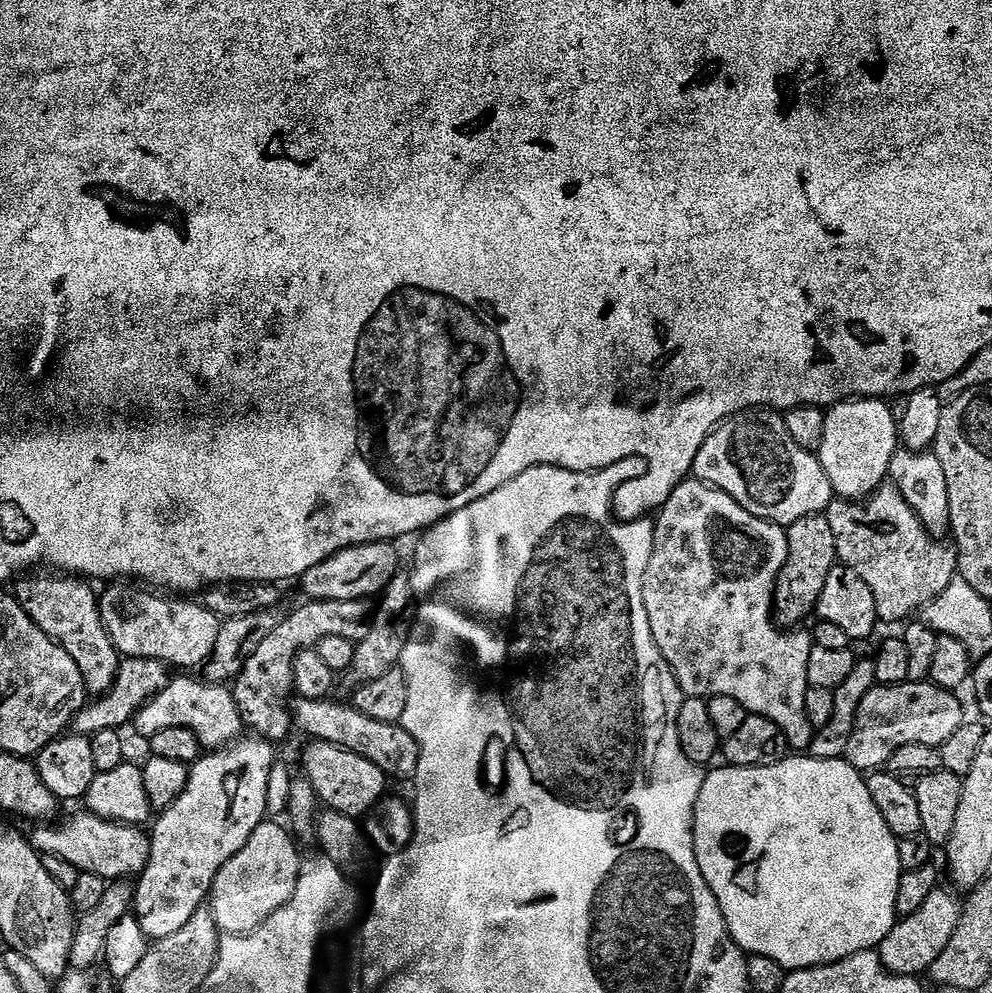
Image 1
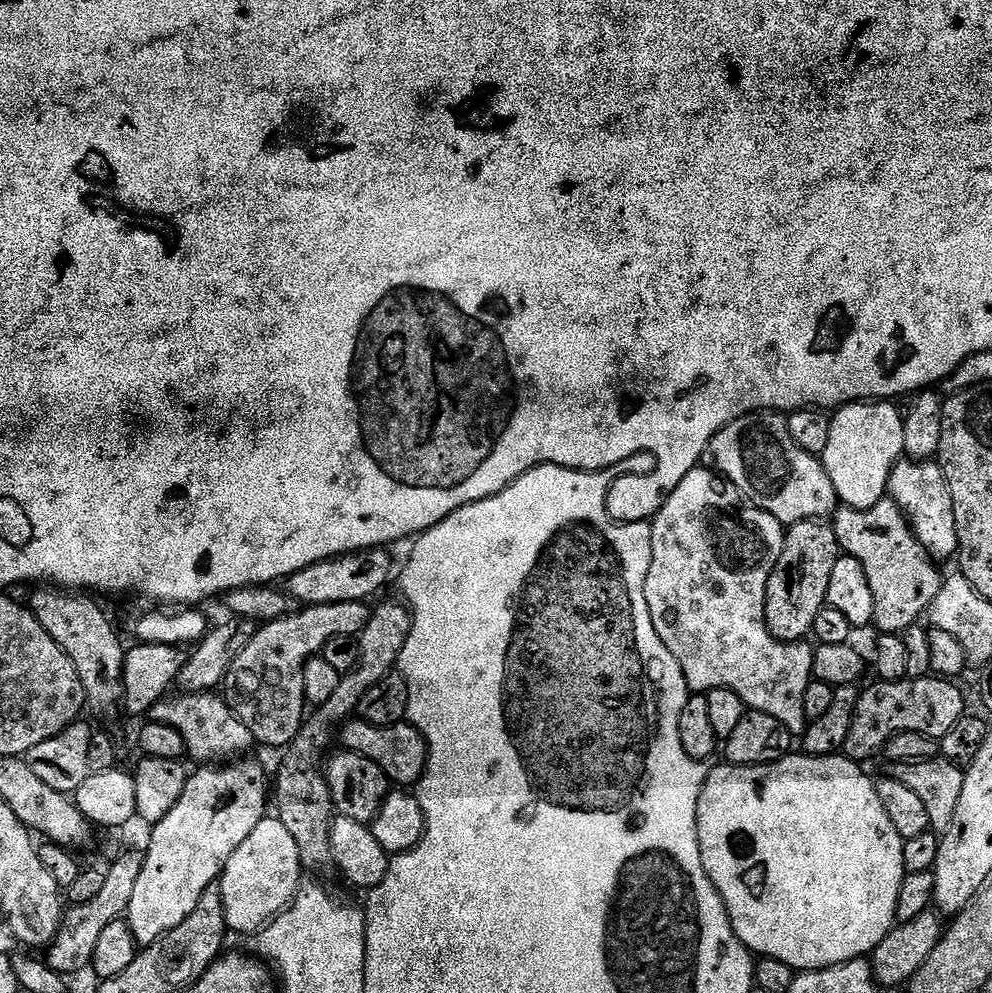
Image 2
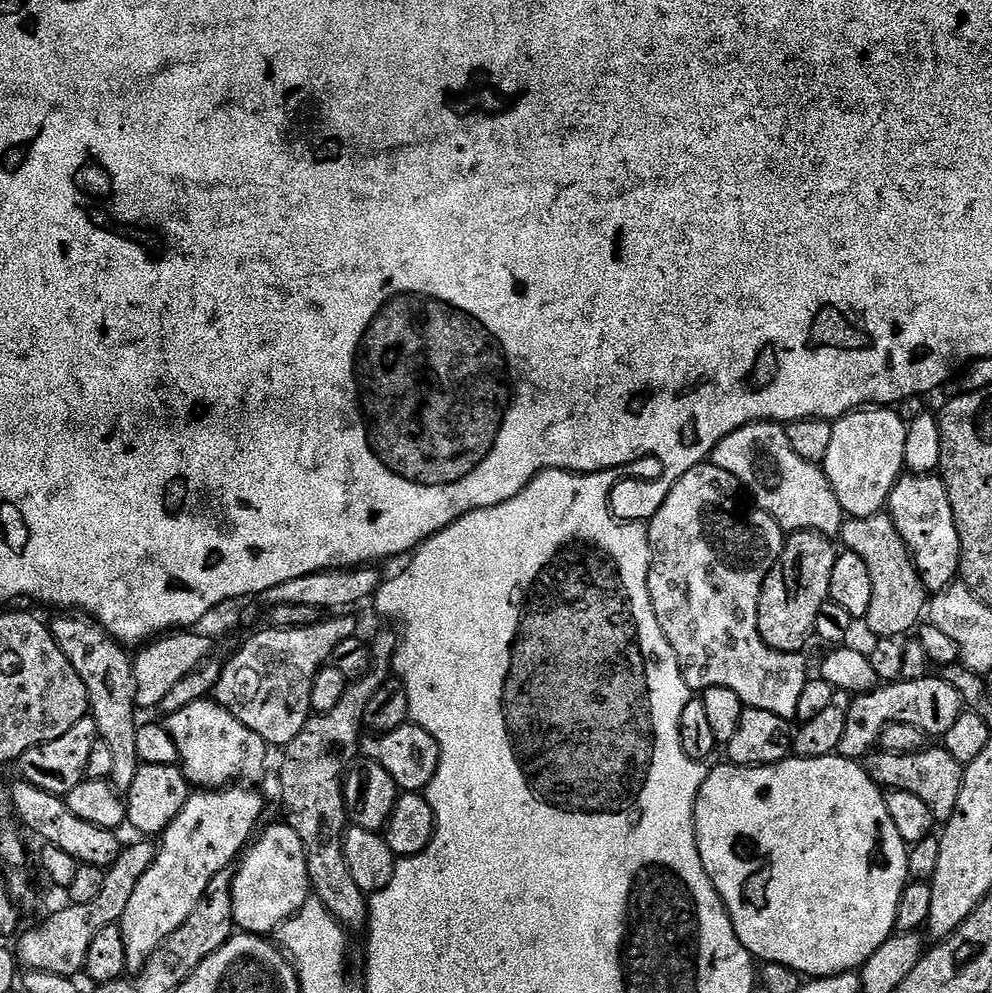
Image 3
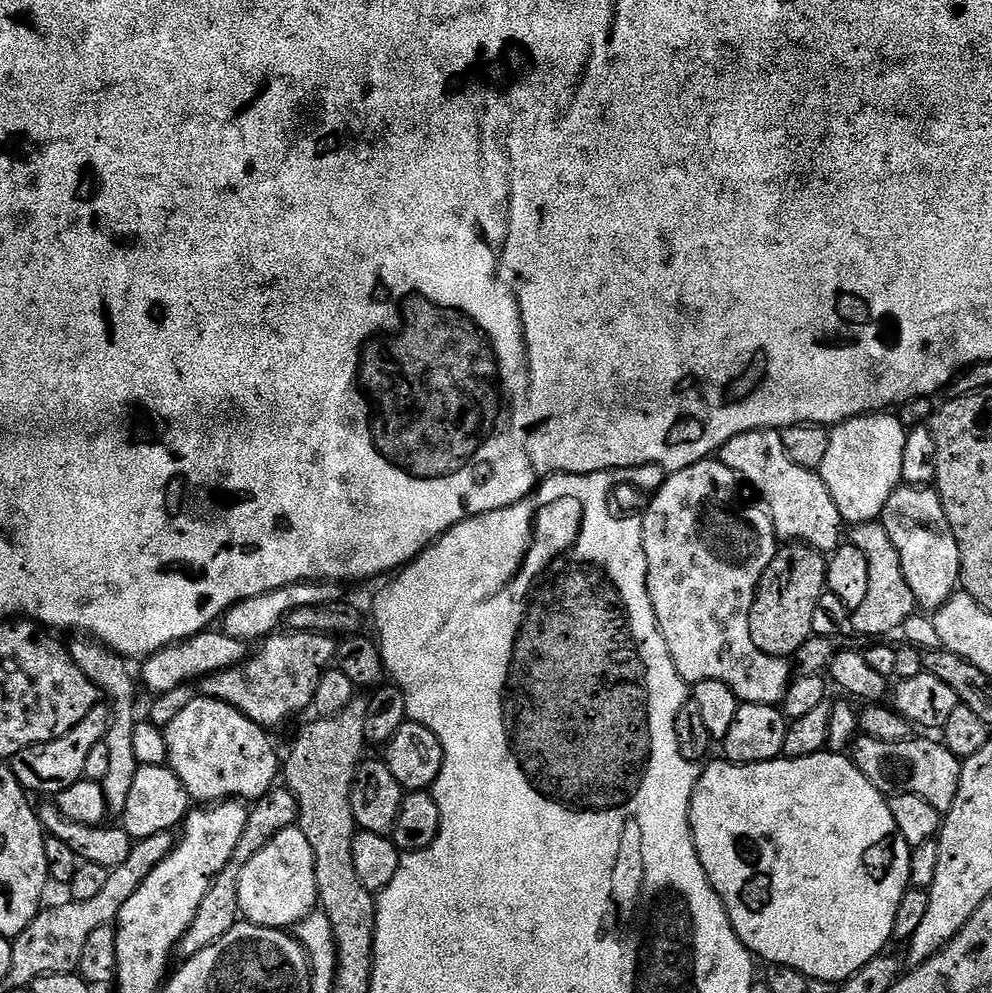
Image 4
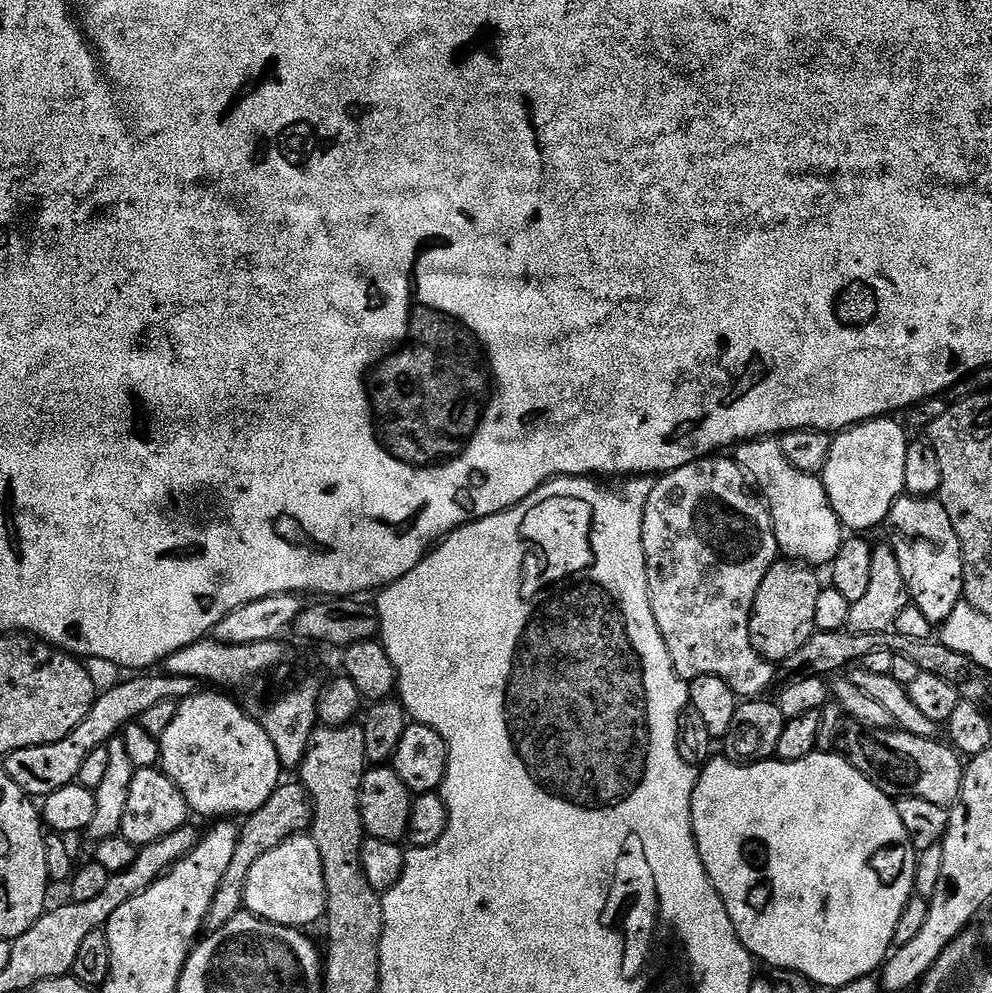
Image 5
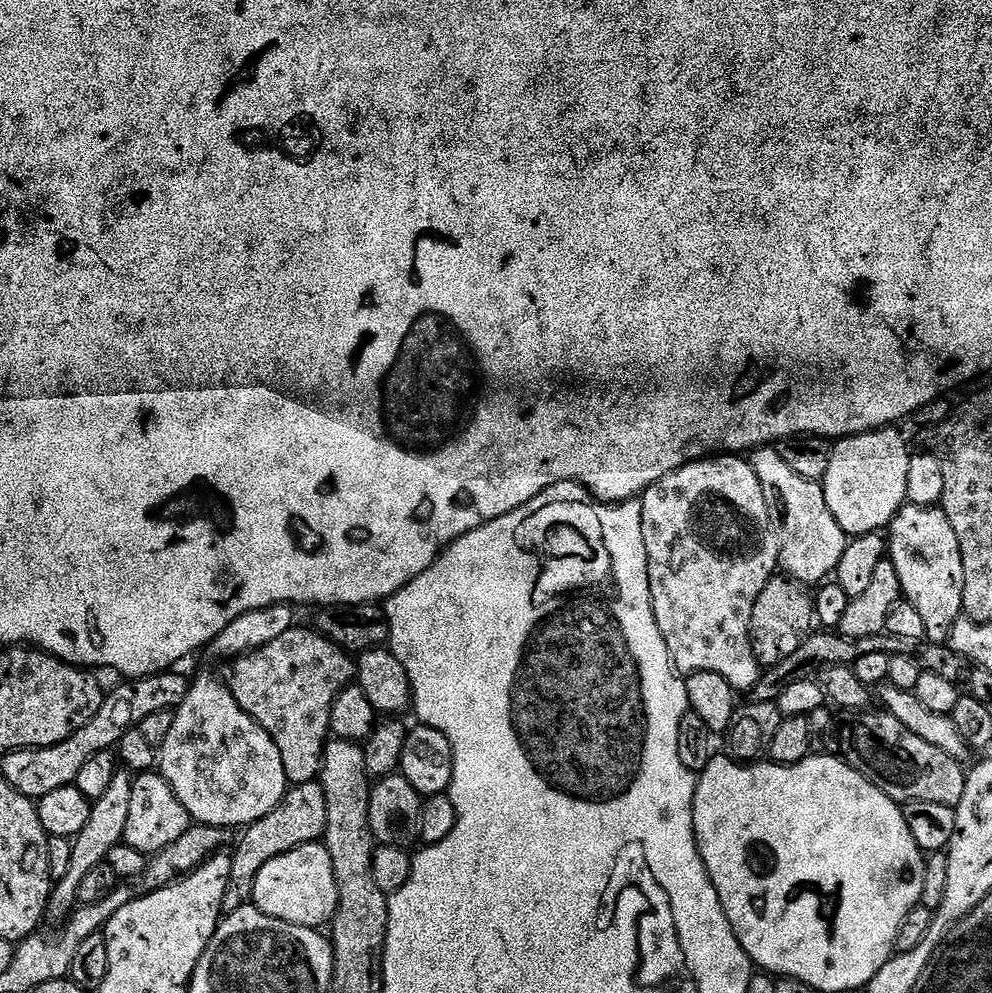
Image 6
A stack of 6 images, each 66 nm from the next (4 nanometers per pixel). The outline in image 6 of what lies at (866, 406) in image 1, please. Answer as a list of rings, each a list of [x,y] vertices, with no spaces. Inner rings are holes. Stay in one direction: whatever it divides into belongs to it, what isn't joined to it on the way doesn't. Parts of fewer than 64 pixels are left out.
[[[892,426],[877,428],[861,436],[837,439],[832,444],[830,470],[826,470],[822,481],[826,506],[830,506],[830,514],[838,518],[838,526],[842,526],[849,538],[887,529],[907,501],[906,470],[910,470],[910,449],[896,430]]]

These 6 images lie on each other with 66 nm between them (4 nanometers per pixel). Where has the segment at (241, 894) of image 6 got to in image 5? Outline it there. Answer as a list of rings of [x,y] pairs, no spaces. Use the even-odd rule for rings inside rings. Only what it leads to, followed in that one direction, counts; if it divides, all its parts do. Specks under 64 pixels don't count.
[[[299,782],[281,783],[280,787],[266,798],[266,806],[258,806],[239,825],[240,837],[234,846],[234,855],[230,857],[230,867],[222,877],[218,886],[218,894],[214,894],[214,902],[208,911],[206,928],[209,933],[216,932],[226,926],[230,918],[234,918],[244,908],[244,891],[246,890],[246,878],[250,878],[250,870],[254,862],[262,858],[262,854],[270,854],[274,846],[282,846],[291,836],[307,833],[312,827],[312,799],[308,797],[308,791]]]

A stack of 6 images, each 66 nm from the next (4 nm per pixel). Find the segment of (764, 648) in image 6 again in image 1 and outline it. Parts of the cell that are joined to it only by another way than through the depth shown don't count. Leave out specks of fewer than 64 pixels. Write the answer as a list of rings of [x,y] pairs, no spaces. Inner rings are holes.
[[[827,515],[807,516],[798,522],[787,525],[788,560],[780,572],[776,583],[776,599],[774,601],[774,619],[777,625],[792,630],[809,615],[815,613],[816,604],[822,598],[822,588],[826,586],[826,578],[830,570],[837,567],[836,535],[830,530]]]

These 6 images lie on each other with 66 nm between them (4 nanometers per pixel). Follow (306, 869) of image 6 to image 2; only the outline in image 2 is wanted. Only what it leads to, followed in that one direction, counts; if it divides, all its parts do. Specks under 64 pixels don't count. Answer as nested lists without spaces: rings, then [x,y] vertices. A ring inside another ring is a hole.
[[[266,818],[254,826],[250,838],[234,850],[230,862],[218,881],[222,906],[226,906],[226,922],[235,932],[256,934],[272,923],[296,898],[302,887],[302,865],[298,845],[290,830],[282,826],[279,818]]]

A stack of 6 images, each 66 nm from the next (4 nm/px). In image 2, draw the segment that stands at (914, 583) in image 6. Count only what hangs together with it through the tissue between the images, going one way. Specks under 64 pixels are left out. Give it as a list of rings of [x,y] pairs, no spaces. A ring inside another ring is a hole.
[[[901,458],[892,468],[888,479],[887,495],[898,505],[908,519],[912,533],[918,538],[924,552],[936,562],[957,555],[960,543],[954,522],[954,502],[950,498],[950,486],[946,474],[936,462],[919,462]]]

